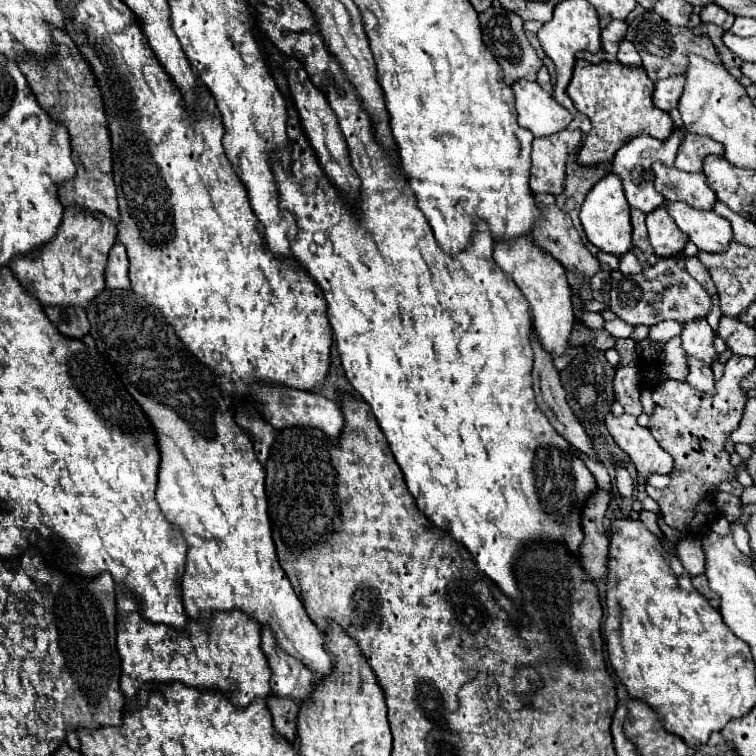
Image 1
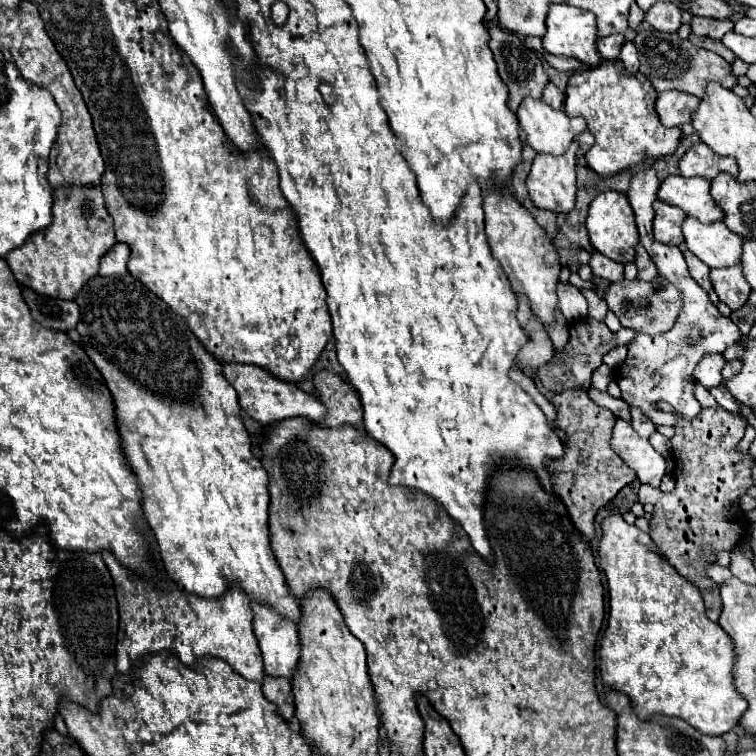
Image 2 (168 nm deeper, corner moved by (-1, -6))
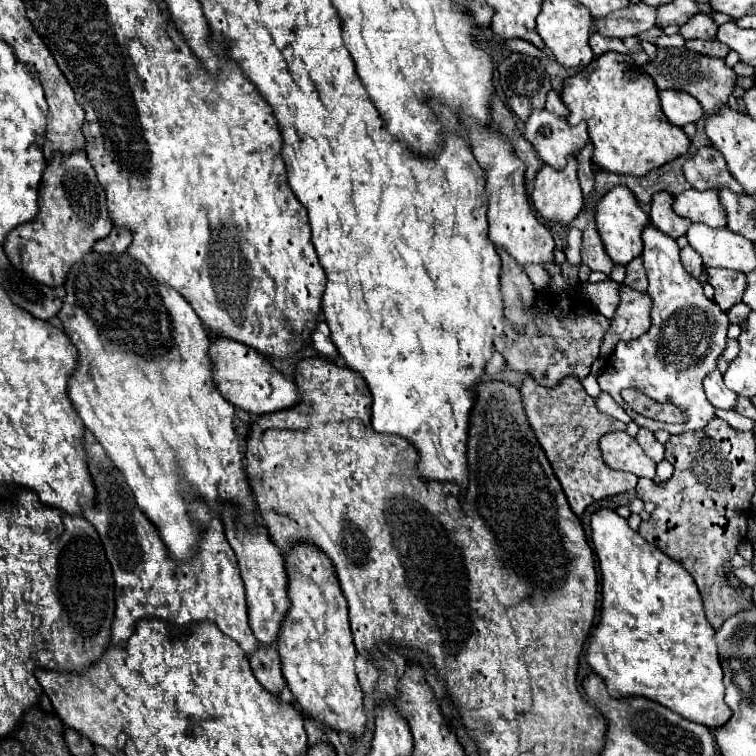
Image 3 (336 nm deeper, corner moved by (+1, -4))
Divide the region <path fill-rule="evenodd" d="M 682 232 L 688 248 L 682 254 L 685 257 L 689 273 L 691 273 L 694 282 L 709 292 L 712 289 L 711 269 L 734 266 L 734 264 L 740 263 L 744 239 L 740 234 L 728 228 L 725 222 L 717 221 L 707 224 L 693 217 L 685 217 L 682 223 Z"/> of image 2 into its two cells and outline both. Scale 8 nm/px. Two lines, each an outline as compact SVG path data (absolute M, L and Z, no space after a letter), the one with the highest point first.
M685 217L682 232L688 250L709 268L740 263L744 239L728 228L725 222L707 224L693 217Z
M688 249L685 252L682 252L683 256L685 257L687 267L689 269L689 273L693 277L694 282L697 282L703 290L709 292L712 289L712 284L710 281L710 271L711 268L702 262Z

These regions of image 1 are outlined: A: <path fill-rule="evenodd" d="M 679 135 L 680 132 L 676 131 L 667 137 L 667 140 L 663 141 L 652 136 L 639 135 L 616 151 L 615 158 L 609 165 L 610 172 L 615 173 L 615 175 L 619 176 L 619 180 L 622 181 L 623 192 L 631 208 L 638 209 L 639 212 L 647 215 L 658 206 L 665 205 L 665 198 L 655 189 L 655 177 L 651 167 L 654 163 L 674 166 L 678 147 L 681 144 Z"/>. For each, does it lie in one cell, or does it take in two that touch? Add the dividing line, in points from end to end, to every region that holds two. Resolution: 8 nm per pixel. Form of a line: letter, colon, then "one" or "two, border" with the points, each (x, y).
A: one

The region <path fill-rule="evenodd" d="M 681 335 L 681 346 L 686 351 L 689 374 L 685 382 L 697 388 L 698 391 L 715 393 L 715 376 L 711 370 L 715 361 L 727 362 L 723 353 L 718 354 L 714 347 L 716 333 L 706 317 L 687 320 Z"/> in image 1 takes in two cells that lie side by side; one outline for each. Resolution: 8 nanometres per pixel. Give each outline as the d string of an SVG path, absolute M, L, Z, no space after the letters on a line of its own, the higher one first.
M706 317L695 320L687 320L684 323L684 330L681 335L681 346L686 351L687 356L694 356L694 359L703 362L704 366L712 367L713 362L727 362L723 353L718 354L714 347L716 333Z
M687 356L689 374L685 382L697 388L698 391L710 394L715 393L715 376L711 367L704 366L703 362L694 359L694 356Z

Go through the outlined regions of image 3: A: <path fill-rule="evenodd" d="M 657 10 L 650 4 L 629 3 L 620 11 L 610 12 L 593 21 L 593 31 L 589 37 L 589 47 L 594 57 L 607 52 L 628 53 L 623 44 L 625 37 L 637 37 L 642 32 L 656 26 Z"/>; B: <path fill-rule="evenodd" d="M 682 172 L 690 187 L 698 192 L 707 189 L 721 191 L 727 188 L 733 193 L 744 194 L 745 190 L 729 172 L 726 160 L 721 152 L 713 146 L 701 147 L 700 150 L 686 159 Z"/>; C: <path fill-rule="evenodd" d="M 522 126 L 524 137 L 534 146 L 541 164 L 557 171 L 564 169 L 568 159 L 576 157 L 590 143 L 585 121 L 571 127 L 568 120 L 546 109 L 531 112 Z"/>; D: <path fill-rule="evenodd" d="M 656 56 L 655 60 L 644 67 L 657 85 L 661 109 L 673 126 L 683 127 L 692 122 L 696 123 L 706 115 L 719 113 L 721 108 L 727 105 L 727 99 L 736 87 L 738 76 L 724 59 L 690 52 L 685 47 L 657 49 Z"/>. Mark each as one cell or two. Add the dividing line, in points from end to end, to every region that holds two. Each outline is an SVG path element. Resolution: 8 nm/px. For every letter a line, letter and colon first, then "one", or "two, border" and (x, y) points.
A: two, border (593, 30), (602, 35), (621, 39)
B: one
C: one
D: two, border (658, 91), (669, 88), (680, 89), (690, 93), (701, 105), (705, 115)

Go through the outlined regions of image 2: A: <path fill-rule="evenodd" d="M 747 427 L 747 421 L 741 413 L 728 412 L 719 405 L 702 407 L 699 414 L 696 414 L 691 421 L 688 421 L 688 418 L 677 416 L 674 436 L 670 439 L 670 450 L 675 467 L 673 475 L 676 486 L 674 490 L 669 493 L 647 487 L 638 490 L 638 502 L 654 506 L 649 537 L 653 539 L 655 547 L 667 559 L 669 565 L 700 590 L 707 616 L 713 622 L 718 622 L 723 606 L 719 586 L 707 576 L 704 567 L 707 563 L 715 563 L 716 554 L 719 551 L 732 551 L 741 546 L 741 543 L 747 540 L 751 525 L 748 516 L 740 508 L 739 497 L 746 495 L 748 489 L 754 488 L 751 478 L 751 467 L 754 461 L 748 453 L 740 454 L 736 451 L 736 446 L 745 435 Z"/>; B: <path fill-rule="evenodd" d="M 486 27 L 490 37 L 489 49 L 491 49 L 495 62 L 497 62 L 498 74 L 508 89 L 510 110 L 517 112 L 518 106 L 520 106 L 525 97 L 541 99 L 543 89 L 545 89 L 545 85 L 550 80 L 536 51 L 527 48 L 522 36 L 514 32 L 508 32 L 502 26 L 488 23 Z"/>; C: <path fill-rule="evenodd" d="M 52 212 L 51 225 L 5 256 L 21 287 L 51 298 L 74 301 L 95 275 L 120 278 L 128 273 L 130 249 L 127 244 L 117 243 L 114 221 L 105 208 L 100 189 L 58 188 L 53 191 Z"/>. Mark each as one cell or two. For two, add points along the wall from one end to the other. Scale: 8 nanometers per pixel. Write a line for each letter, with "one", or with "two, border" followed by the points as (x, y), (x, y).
A: one
B: one
C: two, border (116, 242), (100, 258), (99, 274)

